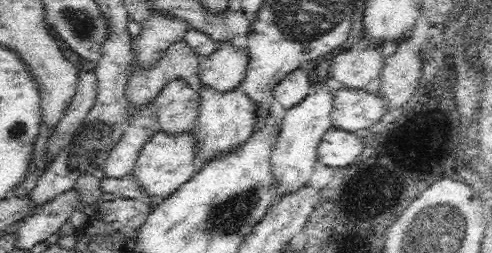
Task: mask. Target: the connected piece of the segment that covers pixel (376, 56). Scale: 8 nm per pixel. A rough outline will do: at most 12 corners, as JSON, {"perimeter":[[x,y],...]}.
{"perimeter":[[382,46],[340,51],[328,76],[337,86],[377,93]]}

